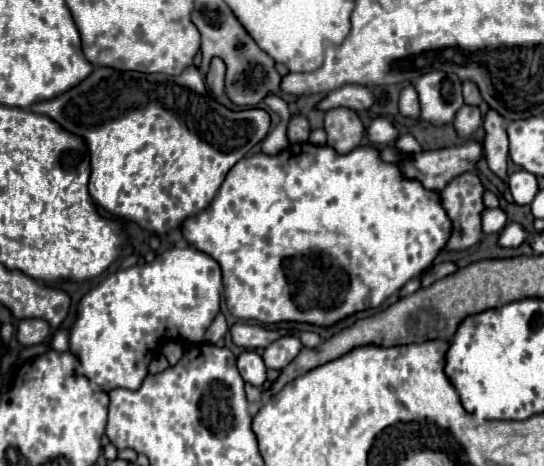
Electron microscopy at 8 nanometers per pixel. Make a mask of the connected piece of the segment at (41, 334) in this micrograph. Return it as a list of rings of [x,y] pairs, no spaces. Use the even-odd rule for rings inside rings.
[[[30,318],[30,320],[20,320],[16,338],[18,338],[18,342],[24,344],[24,346],[34,346],[34,344],[44,342],[48,334],[50,334],[50,326],[48,326],[46,320]]]

